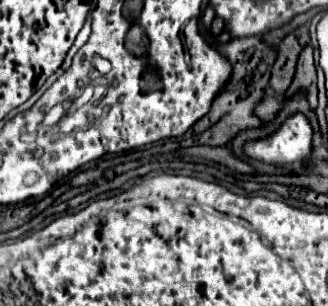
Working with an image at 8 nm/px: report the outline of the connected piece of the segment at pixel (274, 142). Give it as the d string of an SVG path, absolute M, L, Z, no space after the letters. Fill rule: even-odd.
M294 114L288 118L280 130L264 140L254 140L246 144L246 154L254 160L268 164L288 164L304 160L312 152L312 126L306 116Z

